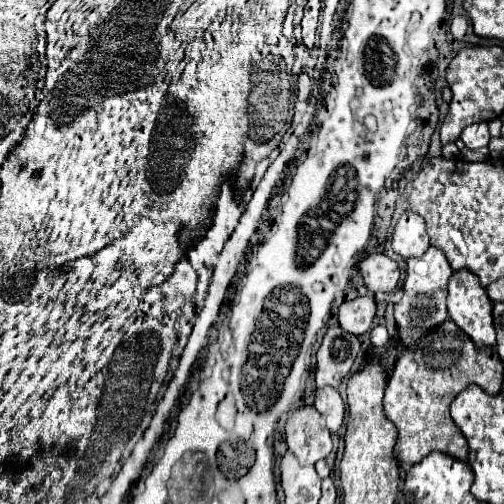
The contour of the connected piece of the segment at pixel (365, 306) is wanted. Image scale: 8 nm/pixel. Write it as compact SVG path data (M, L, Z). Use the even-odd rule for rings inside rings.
M366 294L366 296L354 298L354 300L346 300L338 310L340 326L346 332L352 332L356 336L366 334L370 330L374 316L376 316L374 294Z

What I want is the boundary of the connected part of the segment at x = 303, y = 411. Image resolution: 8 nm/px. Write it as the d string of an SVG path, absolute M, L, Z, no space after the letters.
M314 406L298 408L288 416L286 442L288 450L294 452L304 464L316 464L332 450L332 438L326 422Z

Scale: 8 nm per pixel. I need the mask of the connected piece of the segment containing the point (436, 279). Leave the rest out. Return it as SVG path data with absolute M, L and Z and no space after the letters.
M428 248L424 256L410 258L406 262L406 280L402 286L402 300L394 304L394 320L398 328L398 342L414 350L420 342L422 334L428 334L436 326L440 326L448 318L446 310L446 296L448 296L448 280L452 276L452 268L438 248Z

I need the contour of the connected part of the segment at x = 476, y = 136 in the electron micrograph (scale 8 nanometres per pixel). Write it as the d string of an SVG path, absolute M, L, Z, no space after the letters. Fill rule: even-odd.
M476 122L472 126L466 126L460 134L460 140L466 144L466 148L472 148L472 150L488 146L488 142L490 142L488 124L486 122Z

